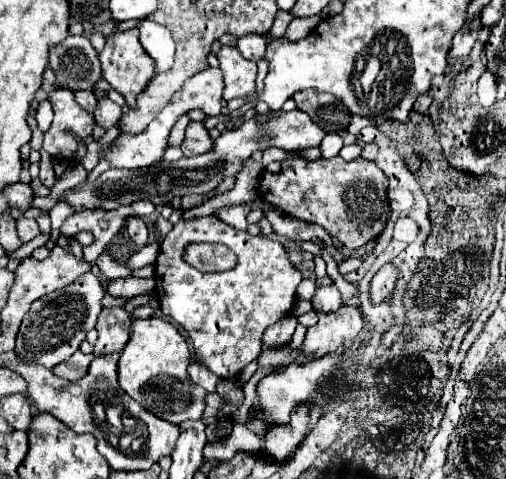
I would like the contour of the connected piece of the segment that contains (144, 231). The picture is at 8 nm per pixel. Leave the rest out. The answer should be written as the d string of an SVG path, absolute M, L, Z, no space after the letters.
M137 213L127 215L127 233L129 233L129 237L131 237L131 241L135 245L149 241L149 229L147 229L147 225L143 223L143 219Z

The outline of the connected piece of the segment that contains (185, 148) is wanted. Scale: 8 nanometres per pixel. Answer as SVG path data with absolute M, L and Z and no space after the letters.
M191 121L185 131L185 139L181 143L181 151L184 156L191 157L207 153L213 149L213 139L207 131L207 127L201 121Z

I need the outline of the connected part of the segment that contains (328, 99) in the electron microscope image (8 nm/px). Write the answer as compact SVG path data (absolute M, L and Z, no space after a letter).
M317 89L299 91L293 95L293 101L297 103L297 109L305 111L325 133L345 131L351 121L351 115L337 97Z

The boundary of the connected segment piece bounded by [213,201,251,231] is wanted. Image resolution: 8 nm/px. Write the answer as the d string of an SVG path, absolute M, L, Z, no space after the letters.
M241 203L241 205L229 205L229 207L221 207L215 209L213 215L217 215L221 221L227 221L227 225L231 225L239 230L247 230L247 213L251 211L251 203Z

